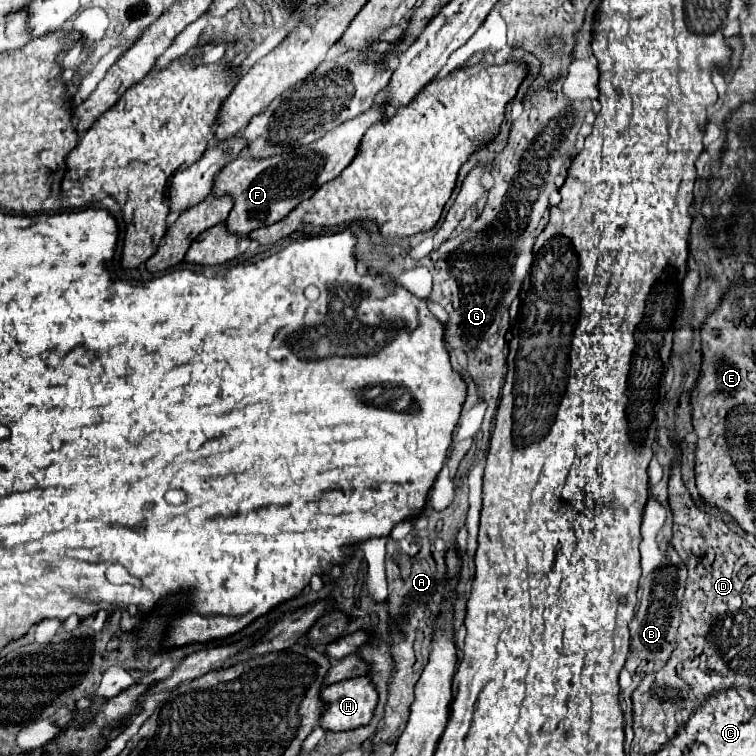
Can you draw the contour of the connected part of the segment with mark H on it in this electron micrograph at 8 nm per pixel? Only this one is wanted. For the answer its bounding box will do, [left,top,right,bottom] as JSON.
[319,677,377,733]

